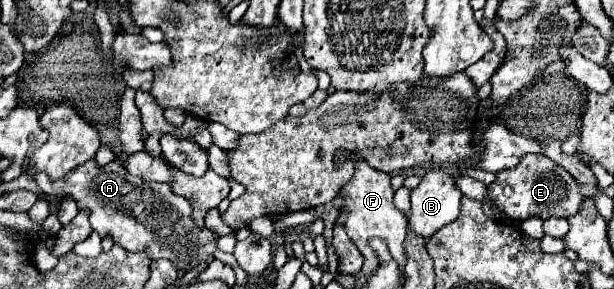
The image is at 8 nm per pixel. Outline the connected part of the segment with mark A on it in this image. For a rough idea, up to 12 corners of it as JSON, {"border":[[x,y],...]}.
{"border":[[91,159],[53,197],[91,209],[91,227],[127,251],[193,269],[217,249],[167,183]]}

